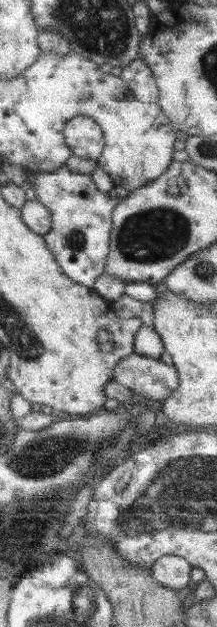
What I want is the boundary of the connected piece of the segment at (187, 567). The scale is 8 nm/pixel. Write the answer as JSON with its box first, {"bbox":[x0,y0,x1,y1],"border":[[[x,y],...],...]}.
{"bbox":[152,555,194,592],"border":[[[166,555],[160,557],[152,571],[160,585],[171,590],[187,592],[193,581],[194,565],[186,557]]]}

